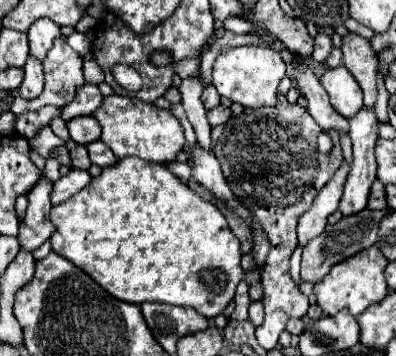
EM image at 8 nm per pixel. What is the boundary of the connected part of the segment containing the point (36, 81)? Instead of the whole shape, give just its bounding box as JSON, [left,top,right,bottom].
[20,56,44,98]

